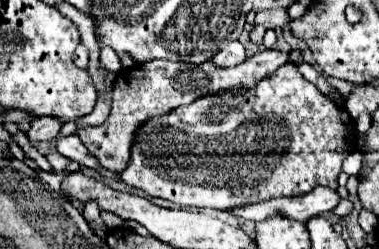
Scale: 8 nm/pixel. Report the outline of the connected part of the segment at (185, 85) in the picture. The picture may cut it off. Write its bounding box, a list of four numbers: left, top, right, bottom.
[79,49,289,173]

